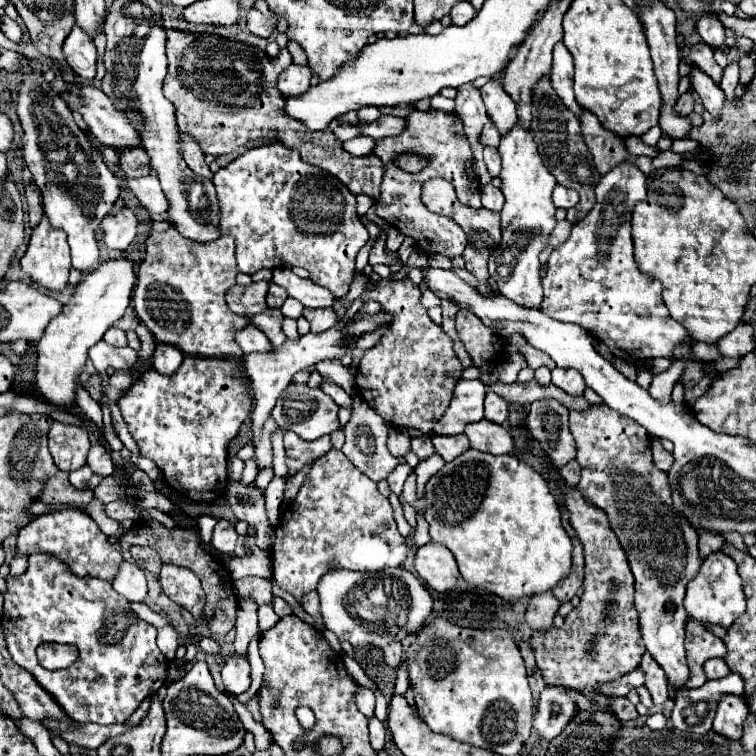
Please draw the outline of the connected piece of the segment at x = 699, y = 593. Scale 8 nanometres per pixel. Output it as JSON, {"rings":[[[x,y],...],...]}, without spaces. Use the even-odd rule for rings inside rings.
{"rings":[[[715,551],[703,559],[699,573],[687,585],[685,609],[687,609],[689,617],[699,619],[701,625],[721,625],[725,629],[731,627],[731,623],[735,623],[735,619],[739,619],[739,615],[743,615],[743,611],[745,611],[743,579],[739,575],[737,563],[729,555]]]}

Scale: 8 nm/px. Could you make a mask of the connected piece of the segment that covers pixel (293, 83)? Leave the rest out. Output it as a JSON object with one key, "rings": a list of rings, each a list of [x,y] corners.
{"rings":[[[291,63],[285,71],[281,71],[277,87],[285,97],[303,95],[303,91],[307,91],[311,87],[311,75],[313,75],[313,71],[307,65]]]}

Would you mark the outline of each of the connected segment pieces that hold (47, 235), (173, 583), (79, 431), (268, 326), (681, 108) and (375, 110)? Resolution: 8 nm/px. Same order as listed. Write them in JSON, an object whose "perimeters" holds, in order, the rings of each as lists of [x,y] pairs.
{"perimeters":[[[[43,217],[43,221],[33,229],[29,247],[21,259],[21,269],[41,289],[63,291],[67,287],[71,269],[69,245],[65,233],[53,229],[47,217]]],[[[163,565],[159,573],[159,583],[171,601],[187,607],[195,617],[201,615],[205,605],[205,593],[193,571],[177,565]]],[[[55,421],[49,431],[49,451],[55,459],[55,465],[61,471],[75,471],[85,465],[87,451],[91,447],[89,435],[79,425],[67,425]]],[[[265,309],[259,315],[253,315],[251,321],[255,323],[255,327],[259,327],[269,337],[273,347],[281,347],[287,341],[285,333],[281,329],[281,323],[283,323],[281,309]]],[[[689,93],[679,97],[679,103],[675,103],[675,111],[679,111],[679,115],[689,115],[693,111],[693,97]]],[[[361,107],[357,113],[359,113],[359,123],[371,123],[381,115],[379,107]]]]}

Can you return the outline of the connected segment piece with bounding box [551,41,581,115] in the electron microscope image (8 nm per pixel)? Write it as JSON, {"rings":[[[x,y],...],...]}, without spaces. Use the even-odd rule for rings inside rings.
{"rings":[[[563,41],[553,47],[553,65],[551,65],[551,83],[561,101],[575,113],[581,115],[581,107],[573,95],[573,59]]]}

